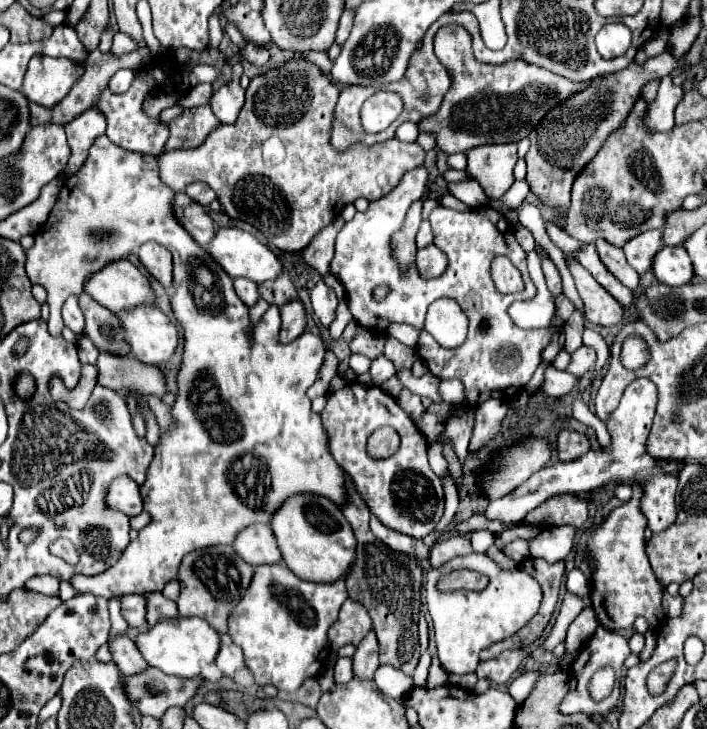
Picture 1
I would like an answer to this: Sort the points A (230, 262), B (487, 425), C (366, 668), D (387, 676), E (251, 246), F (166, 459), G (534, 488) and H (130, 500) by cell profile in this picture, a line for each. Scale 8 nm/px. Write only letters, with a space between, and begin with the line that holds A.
A E
B
C
D
F
G
H

